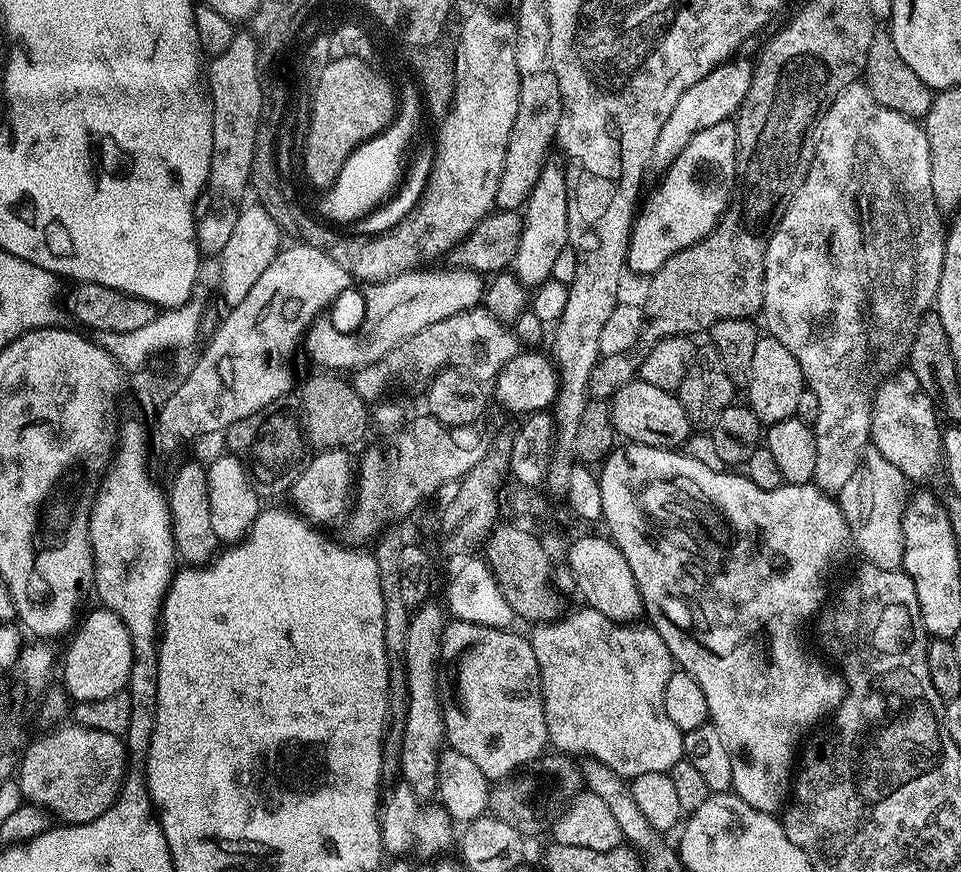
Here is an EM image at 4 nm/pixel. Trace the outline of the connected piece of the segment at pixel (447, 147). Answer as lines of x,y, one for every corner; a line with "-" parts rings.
480,8
464,20
460,28
460,41
454,47
455,83
452,105
439,121
440,133
434,141
435,160
426,182
424,193
408,216
392,229
367,238
353,238
344,244
348,260
343,266
353,277
368,276
372,280
389,280
403,272
421,269
430,260
447,257
452,249
468,236
482,218
496,208
498,182
502,178
506,146
510,142
510,130
514,130
514,118
518,118
518,58
516,57
516,21
511,15
499,16

